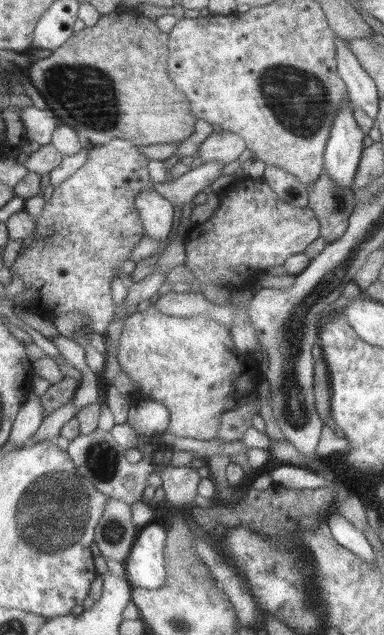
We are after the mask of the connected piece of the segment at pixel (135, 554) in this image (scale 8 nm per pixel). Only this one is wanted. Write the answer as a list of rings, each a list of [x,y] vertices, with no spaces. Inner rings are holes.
[[[150,523],[141,528],[124,562],[131,587],[158,590],[166,584],[165,542],[167,528]]]

